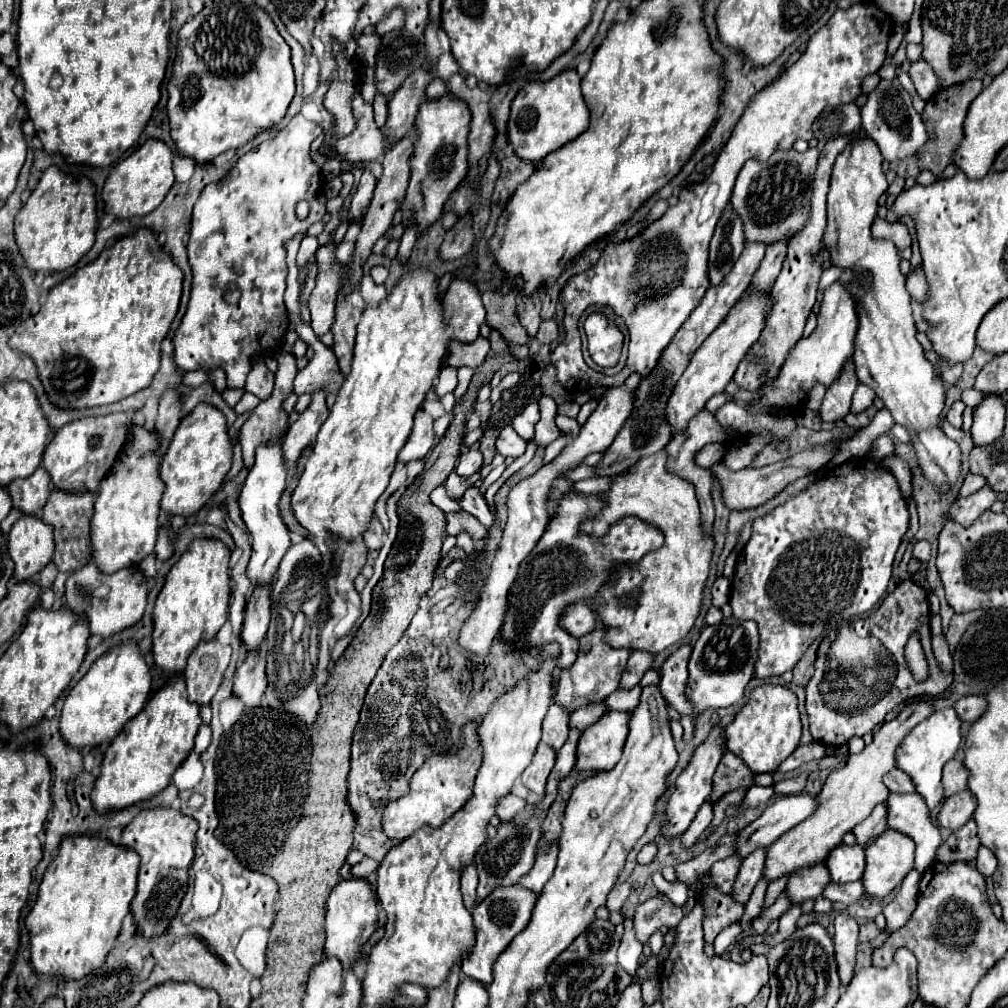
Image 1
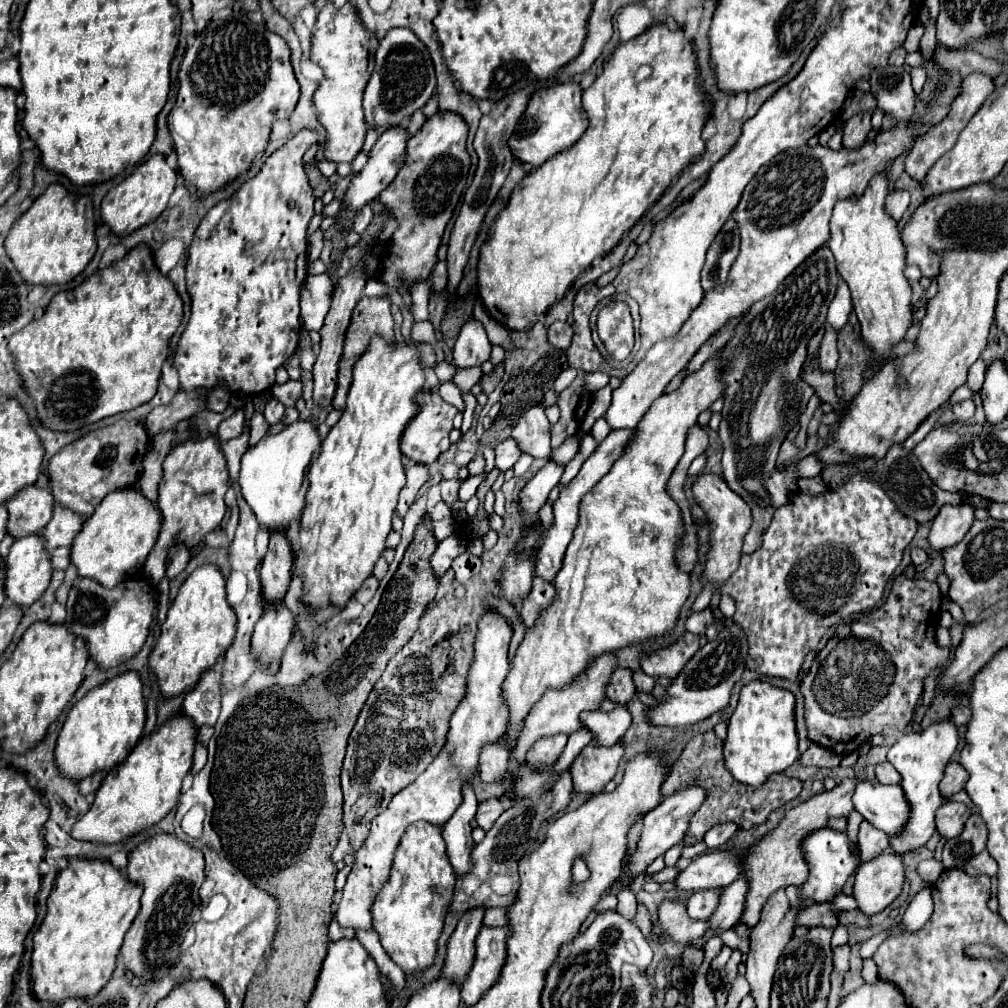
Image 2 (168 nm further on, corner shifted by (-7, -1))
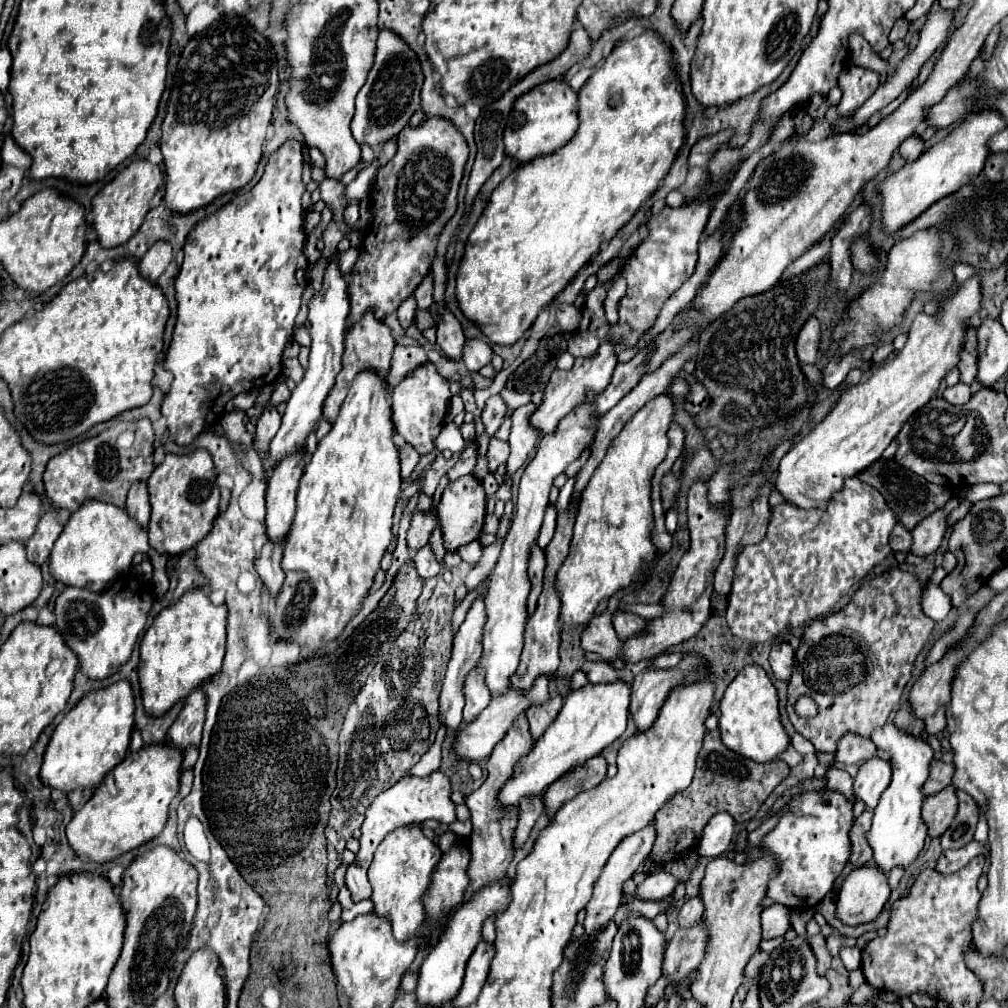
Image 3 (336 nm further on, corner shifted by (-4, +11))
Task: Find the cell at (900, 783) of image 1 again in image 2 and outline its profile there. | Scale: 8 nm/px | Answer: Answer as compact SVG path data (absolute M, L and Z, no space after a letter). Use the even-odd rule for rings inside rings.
M882 762L874 768L876 780L882 784L900 784L900 774L896 772L896 768L892 768L890 762Z

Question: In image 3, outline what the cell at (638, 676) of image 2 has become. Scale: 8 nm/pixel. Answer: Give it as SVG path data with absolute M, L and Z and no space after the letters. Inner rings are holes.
M613 596L613 606L607 606L599 616L595 616L593 622L589 622L589 628L581 634L581 646L587 652L599 654L603 660L621 660L623 658L623 646L621 640L617 638L611 620L615 610L619 610L619 598Z

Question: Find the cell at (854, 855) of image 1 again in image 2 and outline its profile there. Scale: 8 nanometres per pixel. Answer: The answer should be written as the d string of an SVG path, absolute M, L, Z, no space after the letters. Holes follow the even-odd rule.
M828 826L810 832L804 838L802 856L810 868L810 874L808 880L798 886L798 896L802 900L814 900L814 902L830 902L842 890L844 882L852 876L852 870L856 870L856 858L858 858L846 832L838 832Z

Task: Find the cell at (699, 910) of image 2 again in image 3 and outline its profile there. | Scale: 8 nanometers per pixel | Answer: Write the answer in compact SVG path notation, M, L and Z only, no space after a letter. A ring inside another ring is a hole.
M691 898L679 910L679 924L681 926L695 924L701 916L703 916L703 902L699 898Z

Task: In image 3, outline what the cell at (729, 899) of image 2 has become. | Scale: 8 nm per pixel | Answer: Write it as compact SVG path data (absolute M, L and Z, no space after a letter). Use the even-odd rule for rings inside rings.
M703 920L695 922L689 928L677 928L673 934L663 960L663 972L671 976L671 982L679 982L679 978L687 976L695 970L705 956L709 944L709 932Z

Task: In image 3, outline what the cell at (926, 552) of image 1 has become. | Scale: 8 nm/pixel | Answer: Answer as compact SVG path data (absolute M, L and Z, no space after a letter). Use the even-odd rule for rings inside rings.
M897 524L895 530L891 532L889 544L891 544L891 548L893 548L895 552L909 552L911 546L913 546L913 536L911 536L911 532L909 532L905 526Z

